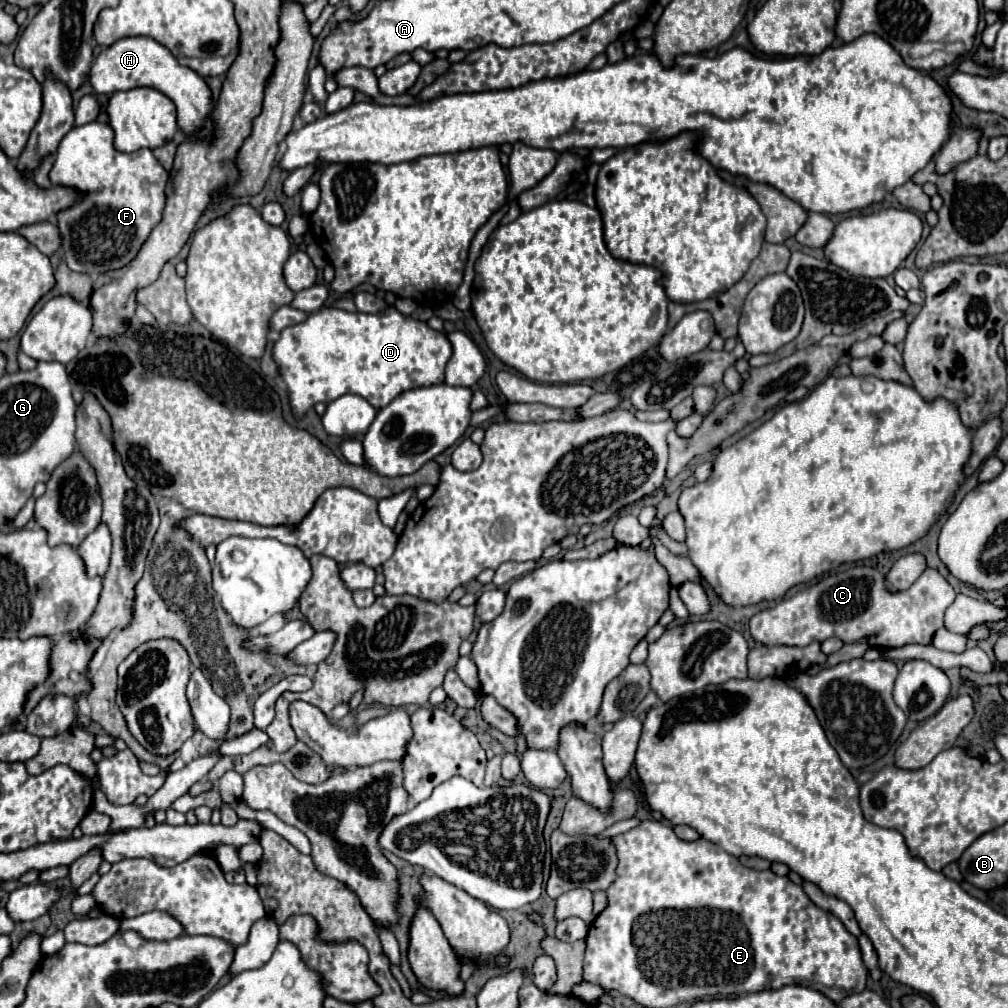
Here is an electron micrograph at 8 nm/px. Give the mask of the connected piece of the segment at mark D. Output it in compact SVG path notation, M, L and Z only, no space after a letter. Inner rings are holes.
M388 306L380 314L320 308L308 314L304 322L284 328L272 348L272 358L278 366L280 378L288 386L288 402L296 420L302 420L304 414L310 408L314 408L314 404L330 404L342 394L358 394L366 398L376 410L380 410L388 406L404 390L444 384L444 366L450 356L452 344L448 342L448 336L444 332L432 330L426 322L400 314L394 306Z

